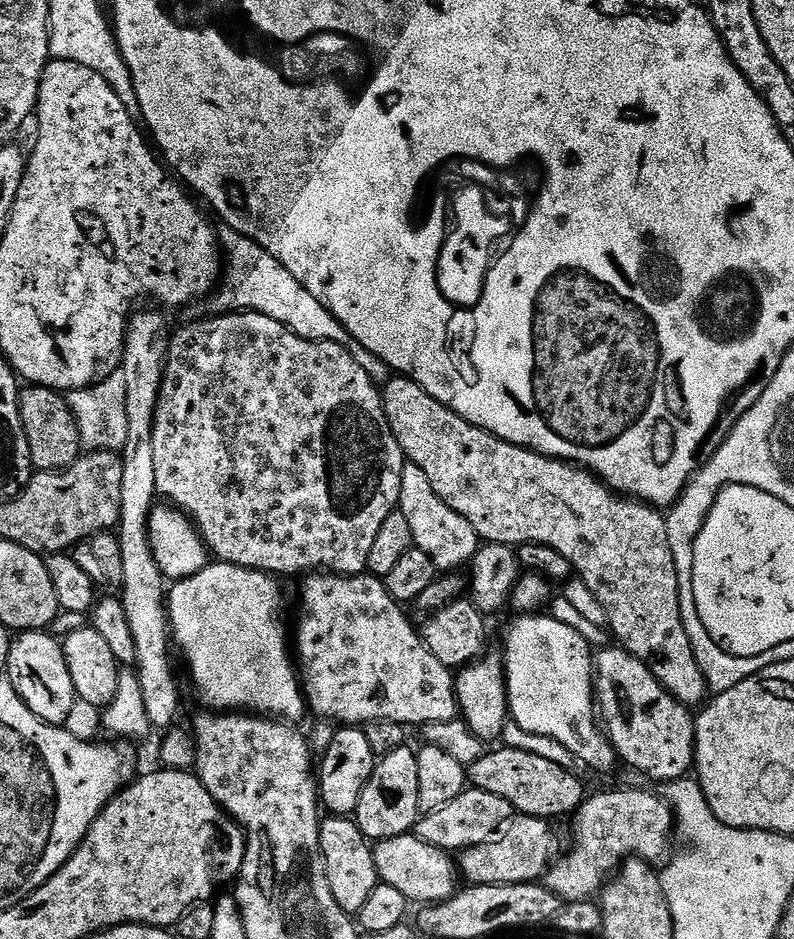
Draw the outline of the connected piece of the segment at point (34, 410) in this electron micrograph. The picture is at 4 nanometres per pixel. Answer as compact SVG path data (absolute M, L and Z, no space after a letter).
M28 386L20 394L20 417L26 434L26 442L30 446L30 458L33 469L41 472L59 472L62 468L69 468L74 461L82 455L80 442L80 431L76 425L74 414L70 410L67 399L55 388L41 388L39 386Z

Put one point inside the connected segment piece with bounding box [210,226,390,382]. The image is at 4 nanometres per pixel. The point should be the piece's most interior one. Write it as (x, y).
(253, 280)

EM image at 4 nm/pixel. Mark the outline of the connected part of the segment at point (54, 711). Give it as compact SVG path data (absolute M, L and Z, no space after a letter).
M44 630L22 632L11 637L8 645L8 677L14 686L14 690L26 702L28 709L38 718L42 718L48 724L64 726L71 707L78 699L74 690L74 682L70 678L70 666L66 666L64 657L64 645L59 639L55 640Z

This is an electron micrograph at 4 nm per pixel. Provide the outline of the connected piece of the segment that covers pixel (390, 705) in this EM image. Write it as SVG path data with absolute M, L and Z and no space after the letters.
M323 570L303 577L300 584L300 617L296 620L296 632L294 628L294 656L298 661L298 675L302 681L304 698L309 709L312 708L328 722L335 722L340 726L363 726L375 720L389 720L405 726L423 726L430 722L450 722L457 719L458 707L456 698L456 682L451 667L438 662L434 654L424 644L424 637L414 625L408 621L405 609L388 592L387 583L381 577L371 574L358 576L337 576L335 572Z

